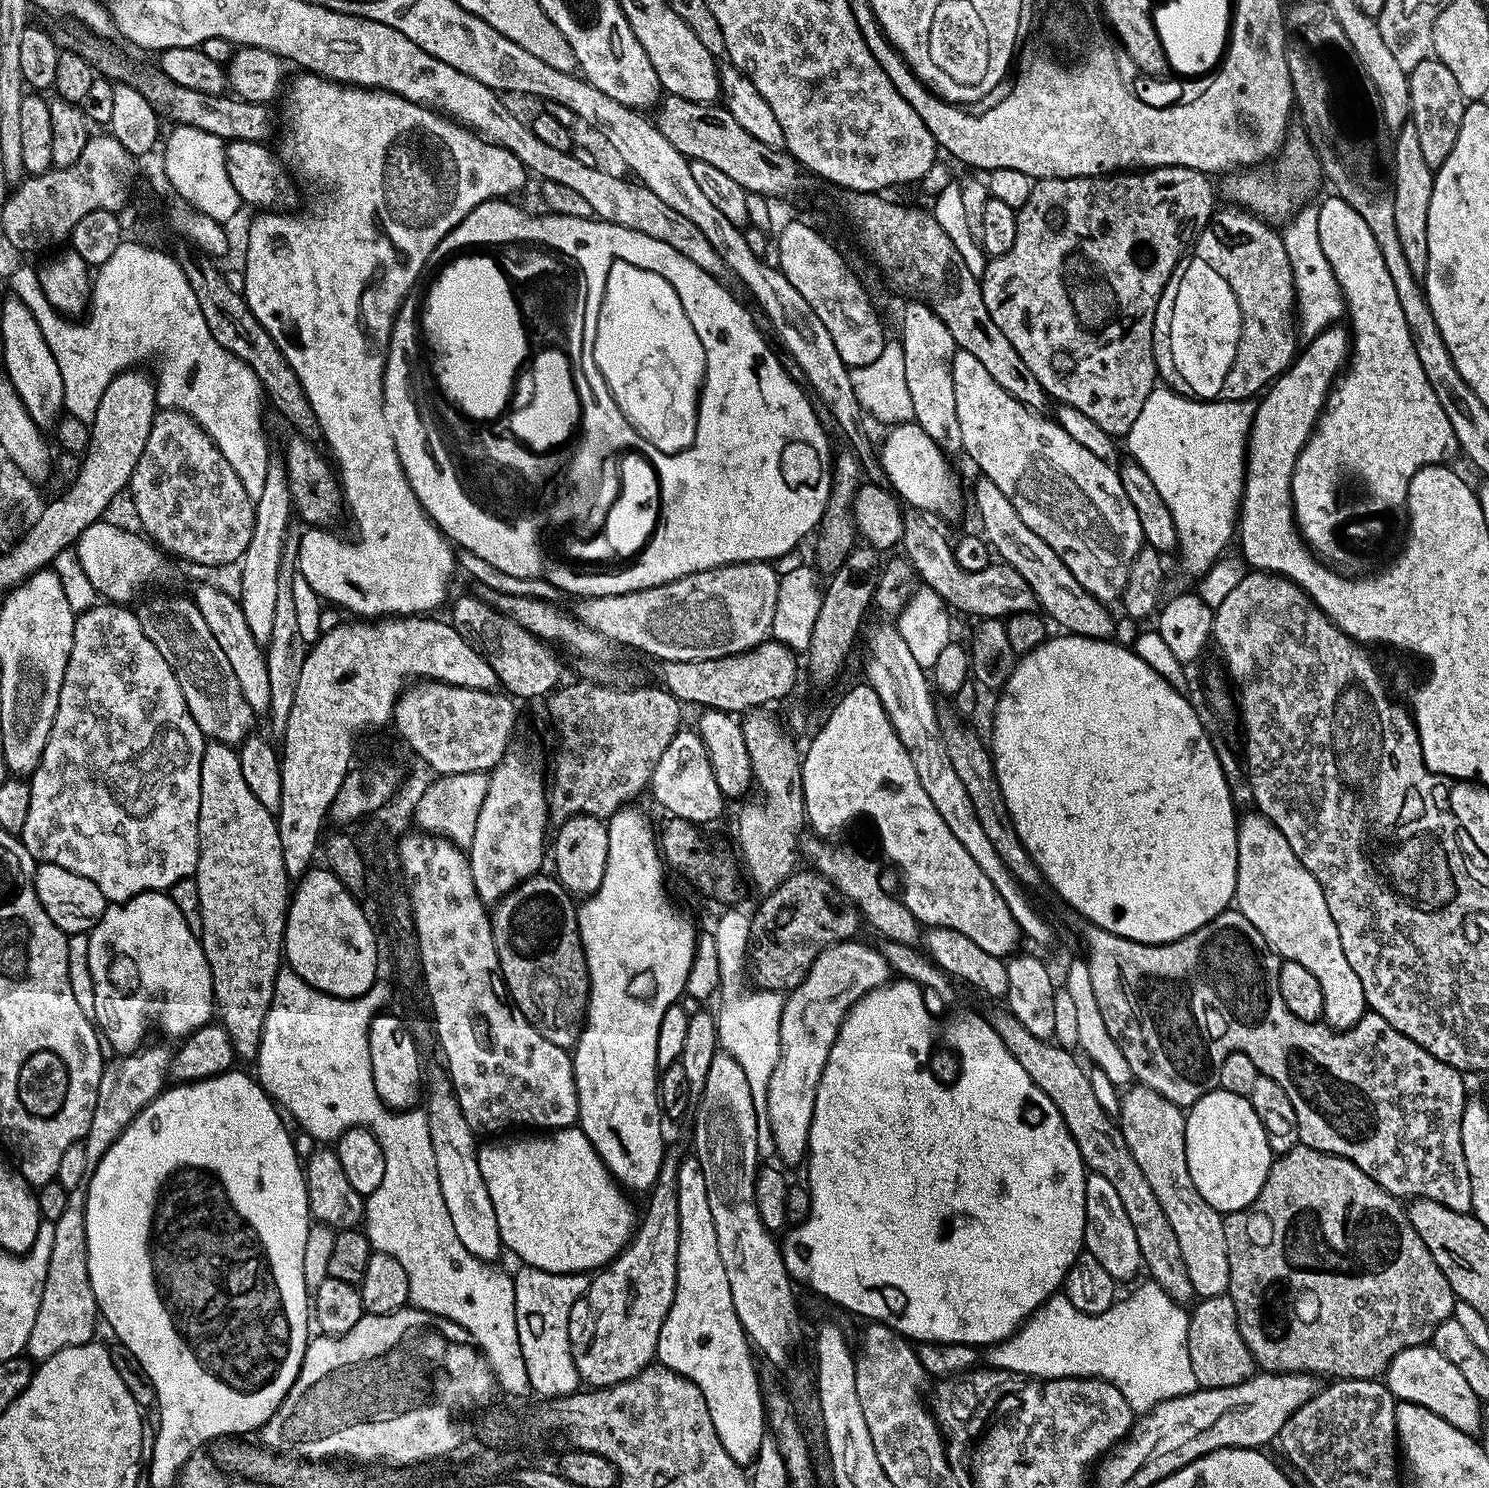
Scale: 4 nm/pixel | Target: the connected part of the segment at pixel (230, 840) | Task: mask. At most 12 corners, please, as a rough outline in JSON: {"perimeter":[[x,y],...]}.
{"perimeter":[[205,743],[194,877],[219,1023],[260,1052],[290,877],[235,747]]}

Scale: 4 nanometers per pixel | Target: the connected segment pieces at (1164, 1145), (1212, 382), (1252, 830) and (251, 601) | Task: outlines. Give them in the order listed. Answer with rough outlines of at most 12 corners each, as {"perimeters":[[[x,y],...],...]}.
{"perimeters":[[[1137,1083],[1118,1127],[1196,1296],[1223,1296],[1224,1216],[1186,1166],[1186,1112]],[[1192,257],[1172,352],[1196,398],[1217,399],[1246,318],[1234,286]],[[1258,810],[1236,825],[1235,907],[1306,966],[1333,1030],[1365,1014],[1322,886]],[[269,457],[238,599],[269,642],[278,568],[294,514],[285,459]]]}

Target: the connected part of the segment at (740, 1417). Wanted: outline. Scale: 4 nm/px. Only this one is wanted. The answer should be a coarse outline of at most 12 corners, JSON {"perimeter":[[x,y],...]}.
{"perimeter":[[680,1161],[674,1302],[656,1360],[702,1390],[726,1454],[766,1434],[706,1178]]}

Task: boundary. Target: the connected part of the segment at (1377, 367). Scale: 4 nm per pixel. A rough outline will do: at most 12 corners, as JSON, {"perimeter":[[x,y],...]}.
{"perimeter":[[1332,194],[1318,238],[1350,359],[1292,467],[1317,557],[1353,484],[1375,509],[1457,455],[1394,278]]}

